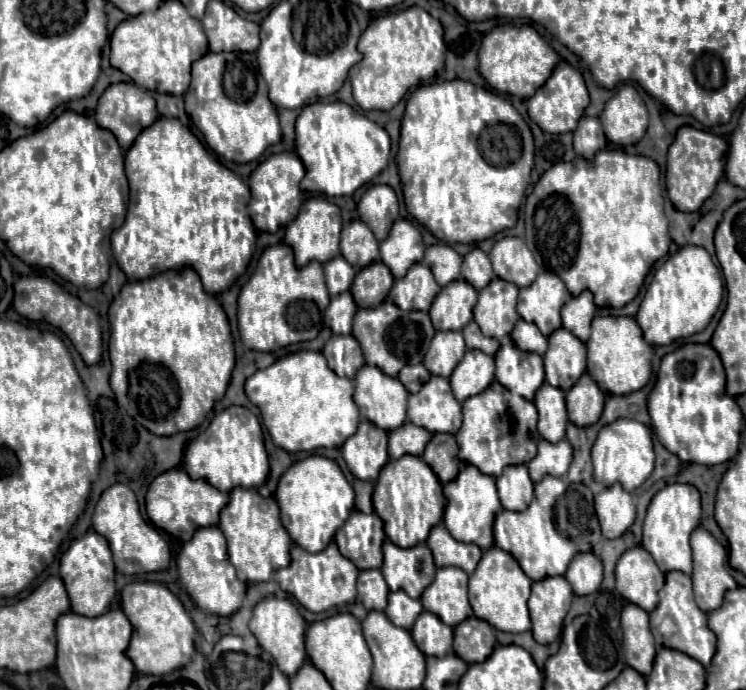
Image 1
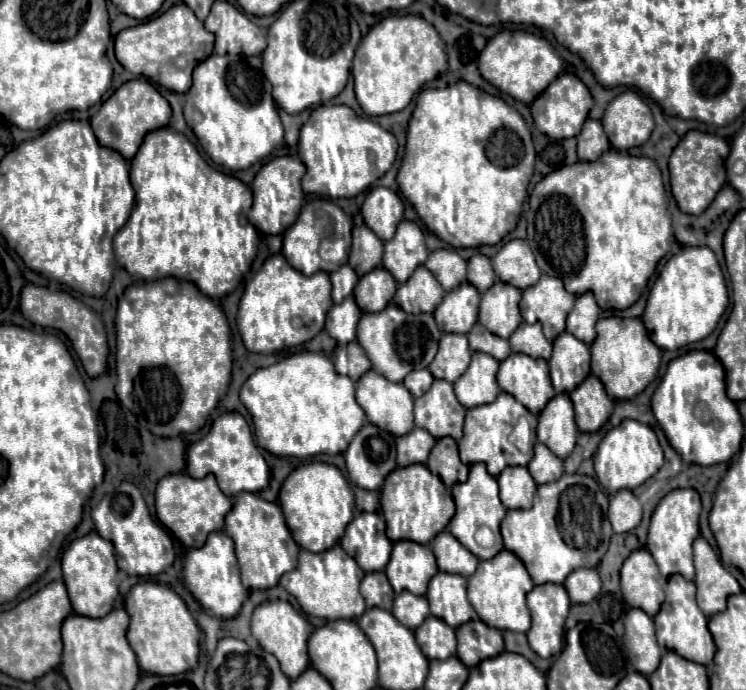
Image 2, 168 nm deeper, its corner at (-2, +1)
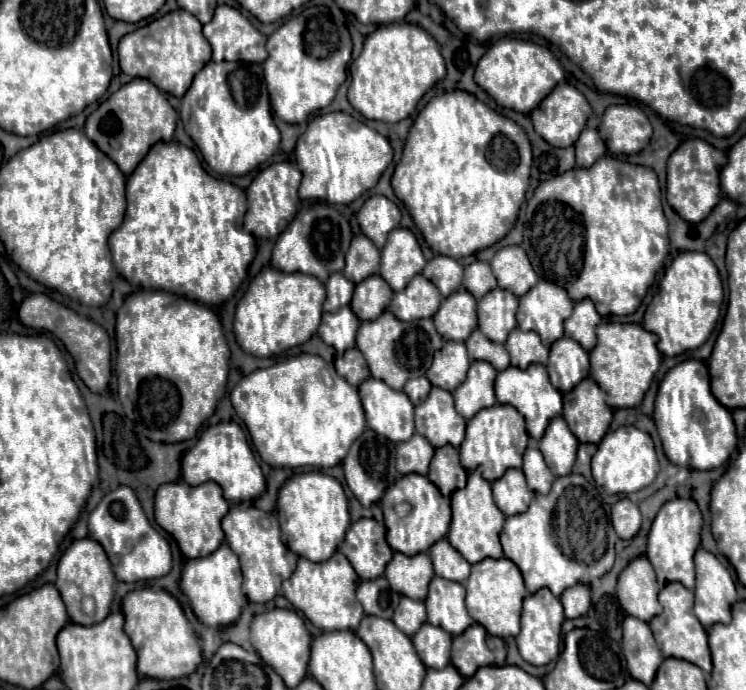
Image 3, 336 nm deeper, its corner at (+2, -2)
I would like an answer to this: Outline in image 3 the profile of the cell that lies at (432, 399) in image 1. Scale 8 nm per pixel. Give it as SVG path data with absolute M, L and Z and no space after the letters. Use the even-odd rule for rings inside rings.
M432 387L428 399L416 405L416 431L424 435L432 447L460 447L466 431L466 419L456 413L450 391Z

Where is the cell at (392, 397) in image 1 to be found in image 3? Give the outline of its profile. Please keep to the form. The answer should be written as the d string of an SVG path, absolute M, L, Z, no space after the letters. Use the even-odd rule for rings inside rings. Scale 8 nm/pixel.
M372 377L366 379L358 391L372 431L394 443L408 441L414 435L414 405L404 391L396 391Z

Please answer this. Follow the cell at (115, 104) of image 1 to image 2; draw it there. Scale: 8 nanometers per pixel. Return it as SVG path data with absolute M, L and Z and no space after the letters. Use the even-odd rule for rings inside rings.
M128 80L122 84L98 110L94 118L90 118L92 130L102 146L118 150L126 160L132 160L132 156L138 152L144 136L156 128L168 126L172 116L168 100L146 80Z

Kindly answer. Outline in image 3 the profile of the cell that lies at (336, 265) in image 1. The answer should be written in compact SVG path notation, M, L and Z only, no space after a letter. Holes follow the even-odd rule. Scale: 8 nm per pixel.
M332 275L332 279L328 279L326 283L326 303L324 303L324 311L338 311L338 307L344 307L350 303L352 299L352 291L354 291L354 283L348 283L348 279L344 279L344 275Z

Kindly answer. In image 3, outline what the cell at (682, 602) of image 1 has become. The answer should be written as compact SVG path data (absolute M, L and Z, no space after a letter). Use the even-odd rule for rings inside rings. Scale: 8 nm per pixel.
M668 583L660 591L660 605L664 607L664 611L650 621L650 627L662 655L696 663L704 673L710 673L712 661L710 661L710 649L708 649L708 635L694 615L694 593L686 589L682 583Z

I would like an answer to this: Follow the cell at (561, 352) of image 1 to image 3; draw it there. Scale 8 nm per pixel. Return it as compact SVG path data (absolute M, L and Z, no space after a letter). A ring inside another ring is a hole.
M570 337L558 339L550 347L548 375L550 383L558 391L570 391L588 375L588 351L584 351L580 343L576 343Z

